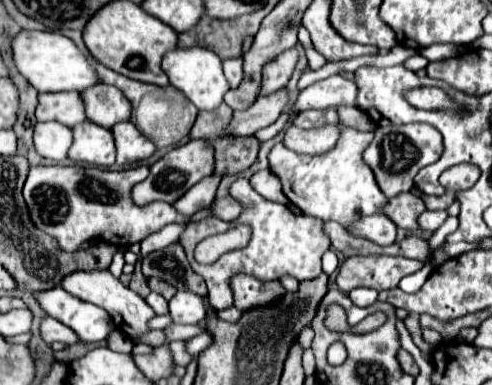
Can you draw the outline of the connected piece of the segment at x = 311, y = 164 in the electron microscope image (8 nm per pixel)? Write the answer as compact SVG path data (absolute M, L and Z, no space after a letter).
M334 106L324 108L324 110L304 110L292 122L292 126L302 128L302 130L322 128L322 126L328 126L328 124L336 124L340 128L340 136L338 136L338 142L332 148L332 152L314 154L314 156L298 154L294 150L286 148L284 142L280 140L270 150L268 162L270 162L270 170L282 182L282 192L286 194L286 198L296 208L302 210L302 214L320 218L324 222L328 222L328 220L340 222L348 230L348 228L354 226L354 222L358 218L380 212L382 206L388 200L380 192L370 166L362 160L362 152L370 144L370 140L372 140L374 134L360 132L356 128L344 126L342 120L340 120L340 116L338 116L338 110Z

